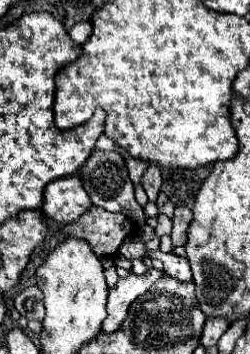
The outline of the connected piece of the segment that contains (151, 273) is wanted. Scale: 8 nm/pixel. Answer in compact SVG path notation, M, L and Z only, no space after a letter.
M148 270L144 276L138 274L128 274L126 278L120 278L114 288L108 290L108 316L102 322L102 332L110 334L116 332L122 324L122 320L128 314L128 306L144 292L150 290L150 286L162 276L158 270Z

